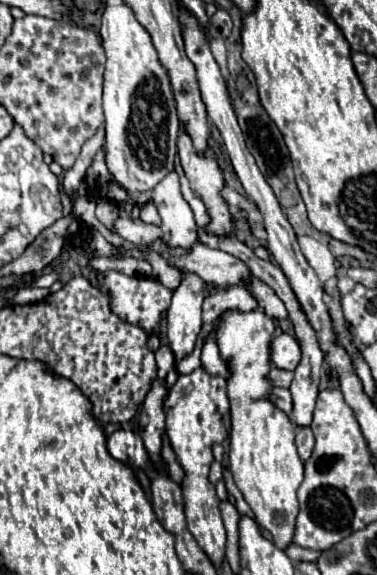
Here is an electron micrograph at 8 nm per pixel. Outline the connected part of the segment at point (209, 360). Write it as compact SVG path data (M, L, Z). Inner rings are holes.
M219 319L213 321L211 331L203 337L201 347L201 367L217 377L227 379L227 365L223 365L223 357L219 357L219 347L215 345L215 325L219 325Z

